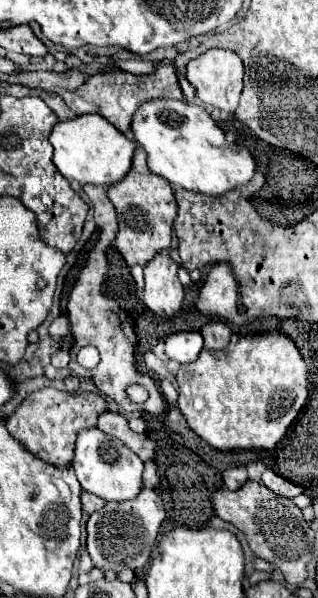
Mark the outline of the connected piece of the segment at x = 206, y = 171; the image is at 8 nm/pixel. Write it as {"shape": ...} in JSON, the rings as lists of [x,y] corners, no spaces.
{"shape":[[[150,100],[138,106],[130,130],[148,154],[150,172],[166,178],[174,188],[220,196],[246,184],[256,170],[252,154],[240,144],[228,144],[204,106],[178,100]]]}

